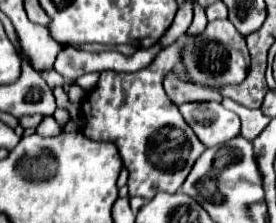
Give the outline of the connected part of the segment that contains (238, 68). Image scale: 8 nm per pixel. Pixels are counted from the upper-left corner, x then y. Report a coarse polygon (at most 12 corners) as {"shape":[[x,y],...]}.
{"shape":[[232,23],[186,39],[182,65],[196,83],[242,83],[250,55]]}

